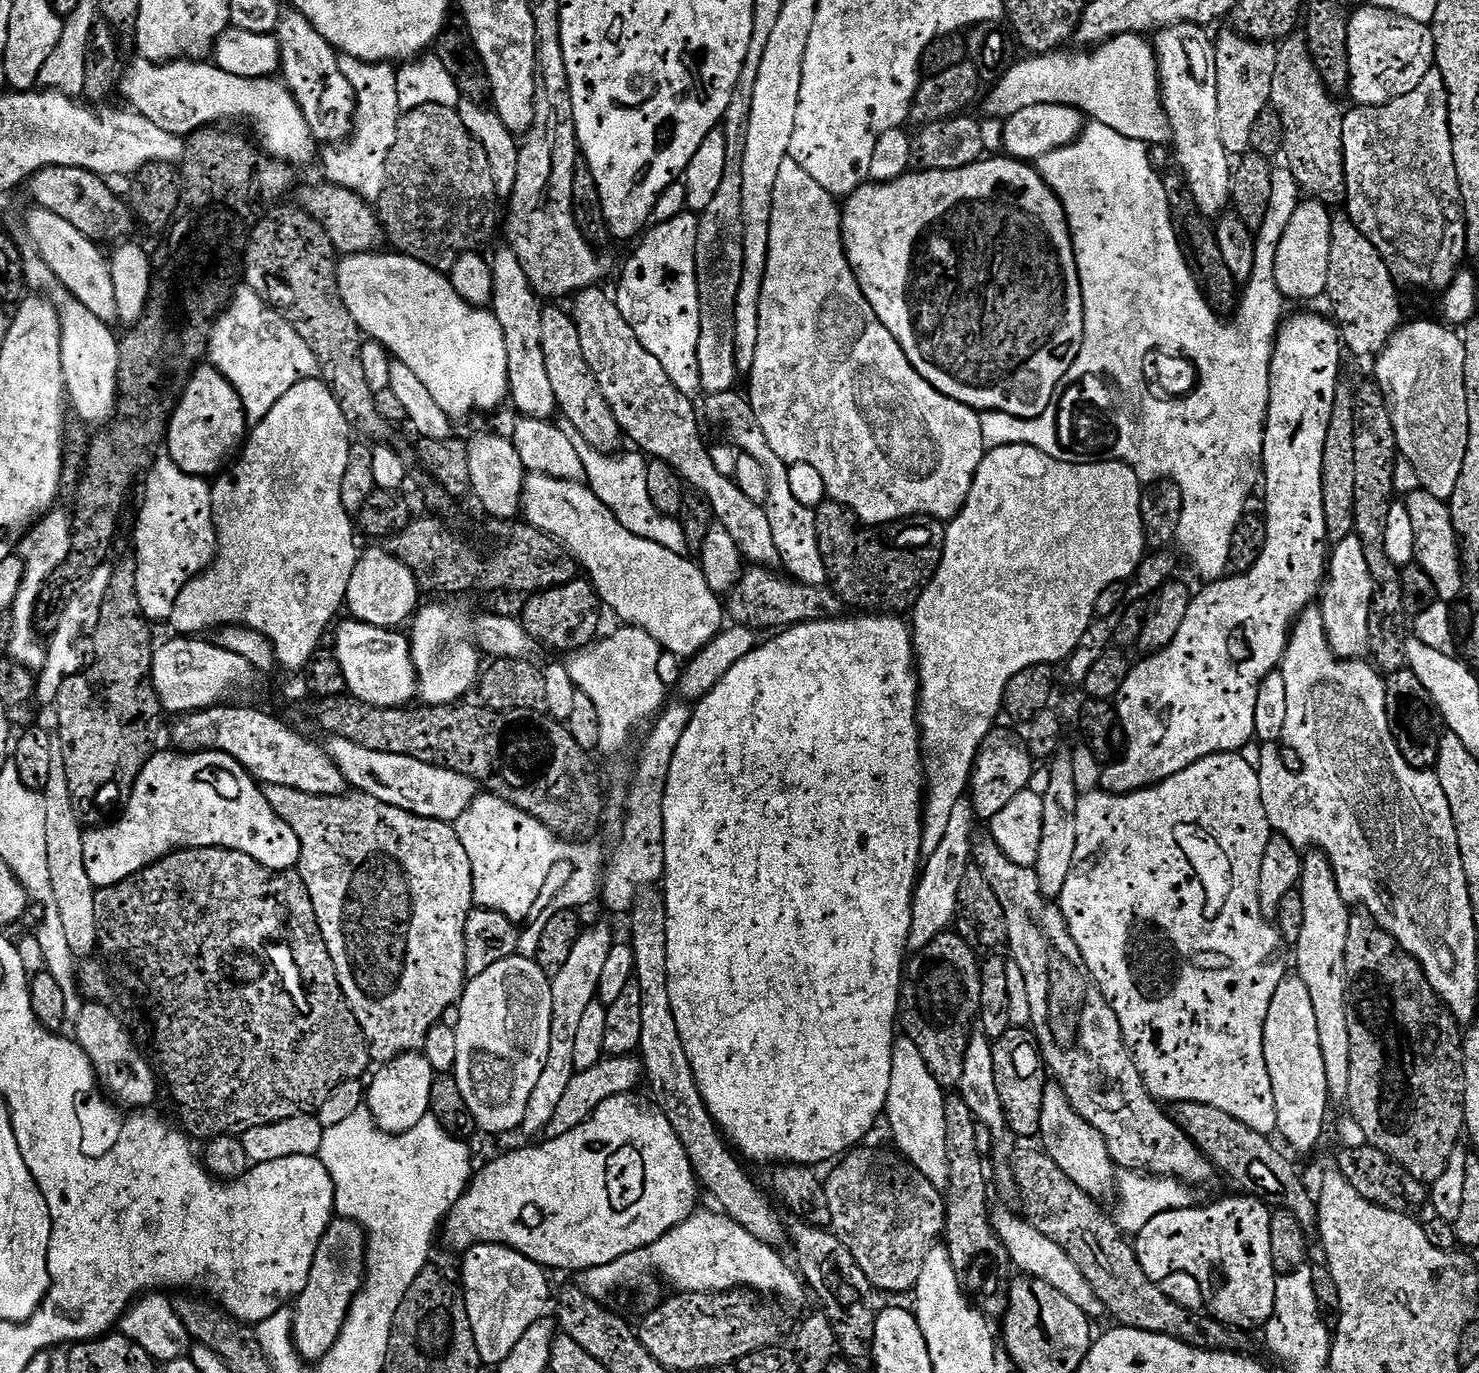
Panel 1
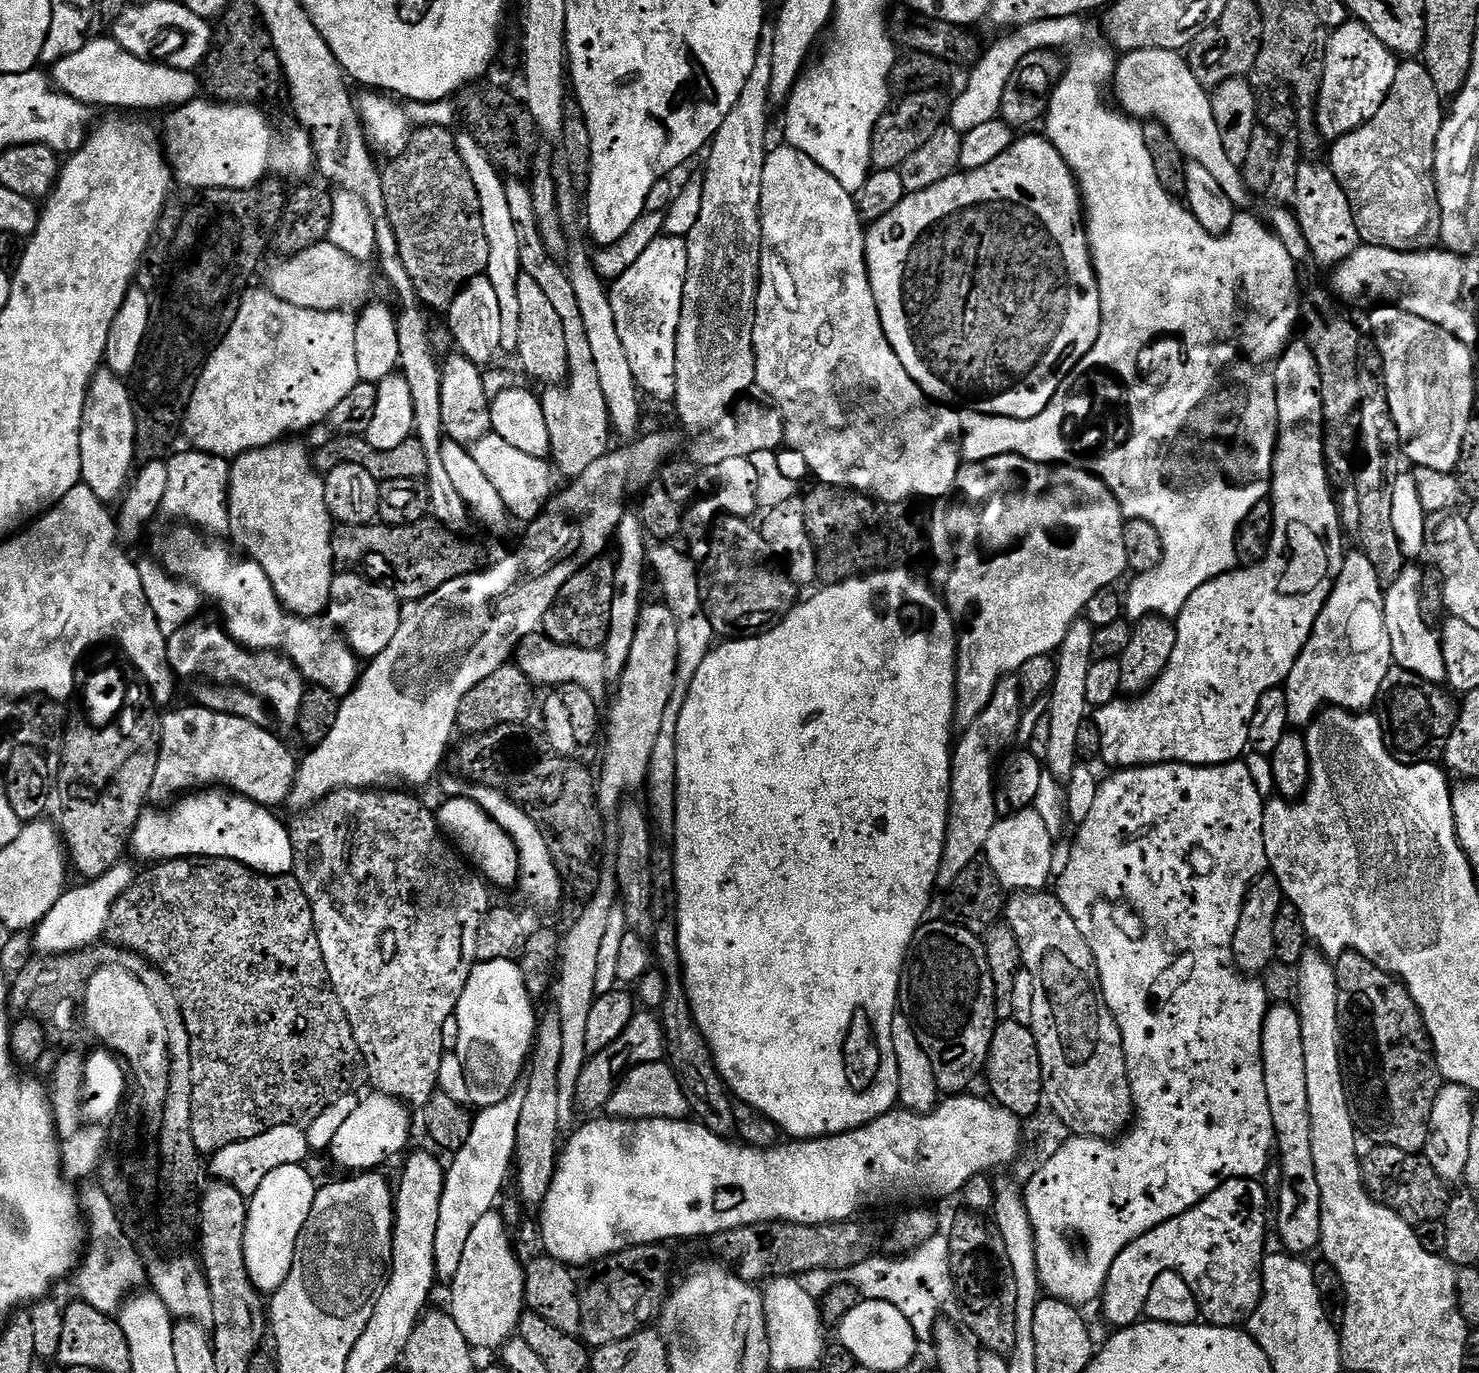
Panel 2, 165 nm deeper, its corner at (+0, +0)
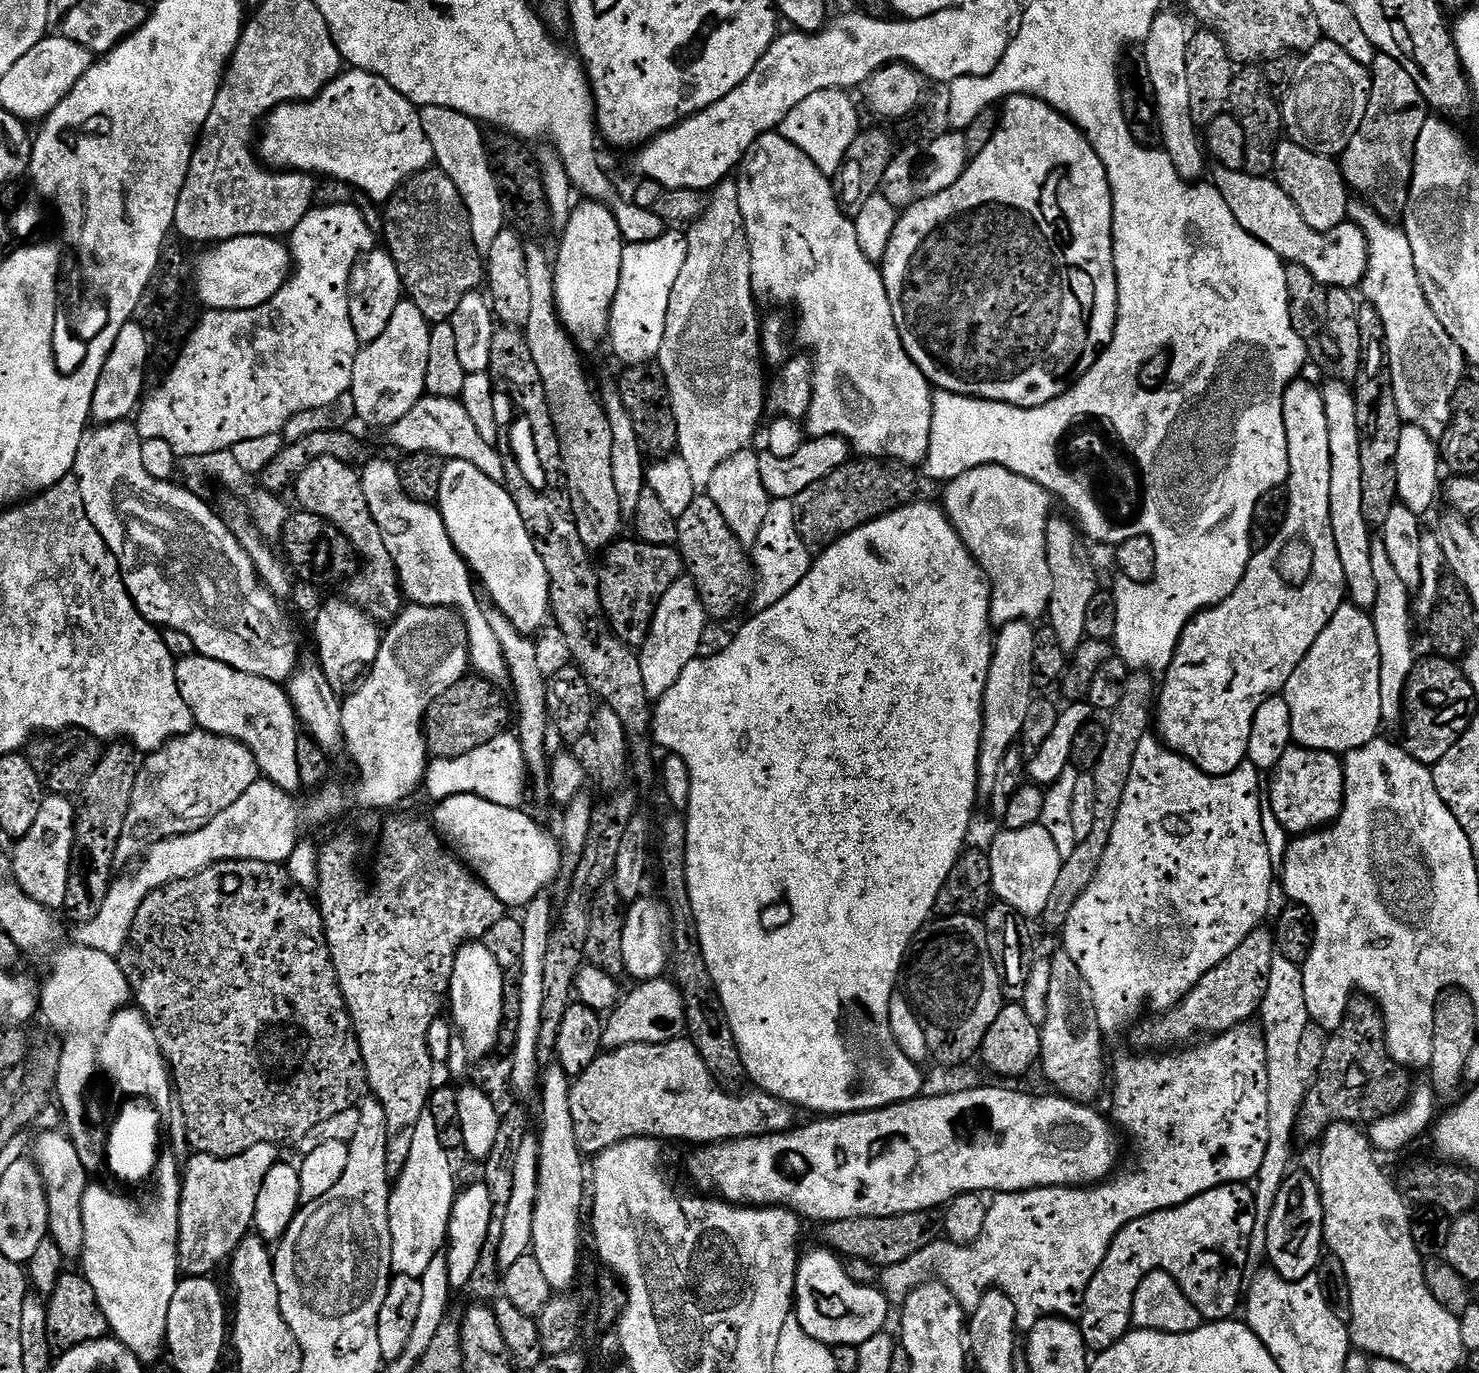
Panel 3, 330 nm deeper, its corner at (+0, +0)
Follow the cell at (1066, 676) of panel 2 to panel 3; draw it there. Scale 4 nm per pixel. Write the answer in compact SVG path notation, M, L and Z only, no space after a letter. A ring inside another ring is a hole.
M1049 519L1046 526L1046 554L1050 562L1050 578L1052 593L1046 613L1047 623L1058 634L1058 642L1062 650L1071 654L1086 639L1086 609L1090 606L1094 594L1098 591L1096 584L1096 568L1084 549L1085 541L1074 527L1073 521ZM1073 528L1073 529L1072 529ZM1081 540L1081 541L1080 541ZM1084 543L1084 544L1083 544Z

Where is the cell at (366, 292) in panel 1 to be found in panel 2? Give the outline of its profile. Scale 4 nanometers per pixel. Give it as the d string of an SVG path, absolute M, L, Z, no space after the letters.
M321 242L285 257L269 270L266 283L267 291L282 302L290 302L290 306L302 306L306 310L335 312L352 306L348 304L359 305L369 299L368 291L372 288L369 265L346 254L338 246Z

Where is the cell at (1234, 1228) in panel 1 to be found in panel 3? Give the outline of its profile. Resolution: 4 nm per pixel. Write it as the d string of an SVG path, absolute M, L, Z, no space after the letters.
M1247 1183L1223 1184L1176 1208L1131 1220L1114 1238L1084 1295L1078 1323L1089 1350L1105 1352L1128 1335L1133 1327L1134 1294L1142 1278L1151 1272L1170 1273L1205 1321L1235 1317L1246 1288L1243 1271L1248 1236L1254 1230L1253 1193Z

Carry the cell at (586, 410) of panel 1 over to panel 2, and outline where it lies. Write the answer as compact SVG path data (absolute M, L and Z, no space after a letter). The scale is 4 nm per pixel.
M520 273L516 290L520 313L515 355L520 356L520 364L524 367L523 375L541 380L541 385L544 386L558 386L568 379L566 334L562 330L562 320L555 313L554 306L546 299L546 293L538 287L534 278L530 278L530 274Z

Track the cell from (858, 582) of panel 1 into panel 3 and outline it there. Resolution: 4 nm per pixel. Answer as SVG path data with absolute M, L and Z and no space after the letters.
M849 459L838 470L826 474L826 478L814 482L814 486L806 486L792 501L794 522L802 542L811 550L829 548L835 540L841 540L866 522L913 503L917 499L916 472L915 467L897 460Z

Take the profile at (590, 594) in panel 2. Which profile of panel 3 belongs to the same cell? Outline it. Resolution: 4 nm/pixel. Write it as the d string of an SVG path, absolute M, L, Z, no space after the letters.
M635 538L617 539L603 557L604 569L599 569L600 596L603 600L603 615L613 625L621 624L624 628L636 632L637 645L644 644L652 629L654 614L658 610L658 602L674 586L676 580L685 575L685 567L676 546L654 546L642 544Z

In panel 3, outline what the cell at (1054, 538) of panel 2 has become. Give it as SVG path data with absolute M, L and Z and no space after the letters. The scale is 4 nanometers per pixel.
M997 464L966 470L958 478L947 481L943 488L944 514L954 526L961 542L968 548L969 554L976 559L977 566L984 571L984 579L992 590L990 616L993 625L1003 626L1015 620L1036 622L1039 616L1041 619L1048 611L1052 593L1050 562L1046 554L1046 526L1053 515L1052 504L1054 505L1052 493L1047 492L1038 482L1022 478L1022 474Z

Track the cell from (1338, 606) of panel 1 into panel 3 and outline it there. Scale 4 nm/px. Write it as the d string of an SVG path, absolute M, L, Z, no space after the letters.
M1345 602L1330 618L1326 630L1318 634L1314 646L1302 658L1302 662L1290 674L1283 690L1286 706L1290 706L1290 730L1297 745L1314 751L1328 751L1343 754L1366 746L1366 742L1381 735L1384 724L1382 716L1382 697L1379 685L1378 634L1374 634L1374 622L1365 609Z

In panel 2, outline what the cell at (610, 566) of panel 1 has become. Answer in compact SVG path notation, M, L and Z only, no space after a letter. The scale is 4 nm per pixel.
M490 431L484 437L478 438L470 445L470 451L482 474L486 474L494 490L498 490L498 498L502 498L502 502L508 507L509 517L516 519L517 516L523 522L535 520L558 491L555 464L510 446L510 442L506 442L506 438L499 436L497 432Z

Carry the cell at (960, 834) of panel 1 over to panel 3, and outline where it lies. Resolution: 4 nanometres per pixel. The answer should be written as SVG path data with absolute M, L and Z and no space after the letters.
M1015 620L1003 625L994 636L990 674L986 678L984 721L978 750L978 782L980 796L984 798L991 794L1002 758L1011 747L1018 744L1023 734L1023 723L1034 699L1032 687L1038 684L1034 666L1036 634L1037 629L1029 621Z

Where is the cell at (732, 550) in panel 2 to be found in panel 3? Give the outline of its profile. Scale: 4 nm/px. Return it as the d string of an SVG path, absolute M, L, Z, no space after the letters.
M707 494L696 495L689 509L677 517L677 526L676 547L709 617L716 621L734 615L751 601L756 583L755 568L745 545L730 530L721 510Z

